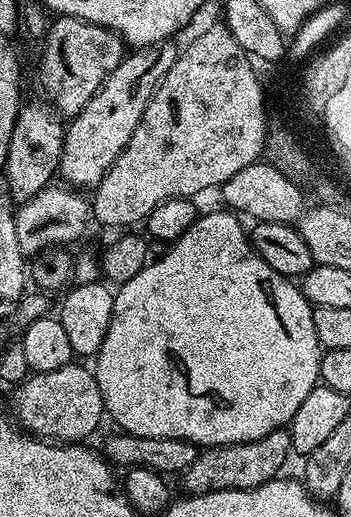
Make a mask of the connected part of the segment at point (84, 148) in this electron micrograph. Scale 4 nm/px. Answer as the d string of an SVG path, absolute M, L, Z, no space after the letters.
M165 41L141 47L125 54L124 60L106 77L106 81L90 97L90 101L77 115L71 116L64 133L58 175L73 189L94 189L106 177L110 165L134 137L142 113L156 91L164 74L174 65L178 54L175 42Z

